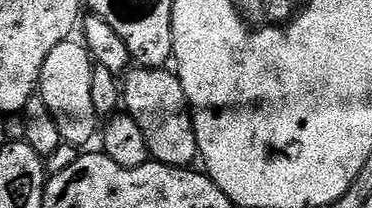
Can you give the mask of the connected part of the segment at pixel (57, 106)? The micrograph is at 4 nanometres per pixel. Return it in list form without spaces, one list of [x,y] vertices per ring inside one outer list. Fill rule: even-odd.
[[[67,40],[56,44],[52,52],[48,52],[48,60],[44,60],[44,68],[38,77],[37,89],[48,104],[48,112],[52,112],[52,120],[56,120],[56,128],[60,128],[60,136],[64,142],[79,148],[86,148],[90,141],[95,141],[100,130],[100,119],[96,108],[92,108],[92,72],[95,63],[89,50],[81,41]]]

